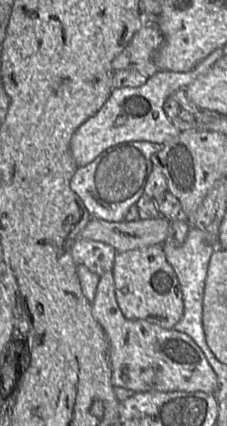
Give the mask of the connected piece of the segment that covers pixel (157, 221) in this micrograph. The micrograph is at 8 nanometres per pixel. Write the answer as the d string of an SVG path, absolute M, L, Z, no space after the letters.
M159 216L145 220L124 220L109 222L90 218L79 233L79 238L101 241L117 252L124 252L155 244L163 244L170 226L170 220Z

